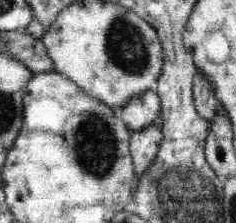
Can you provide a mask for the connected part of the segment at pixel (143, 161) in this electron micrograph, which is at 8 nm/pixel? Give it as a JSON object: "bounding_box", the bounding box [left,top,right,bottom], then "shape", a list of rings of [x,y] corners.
{"bounding_box":[129,121,163,184],"shape":[[[156,121],[144,129],[131,132],[129,150],[135,167],[135,184],[158,153],[163,138],[160,122]]]}

